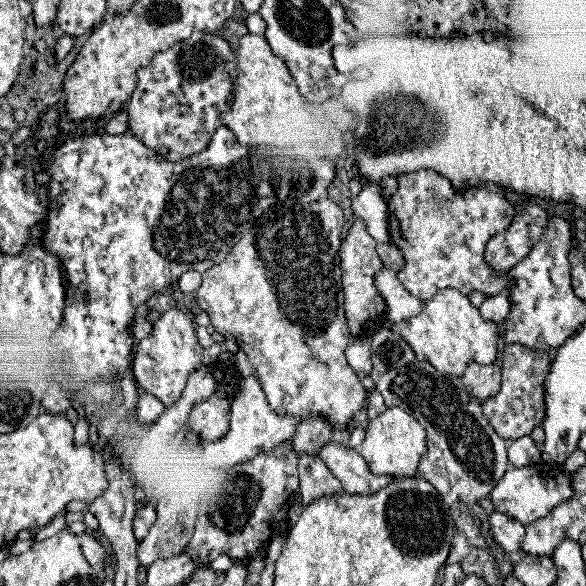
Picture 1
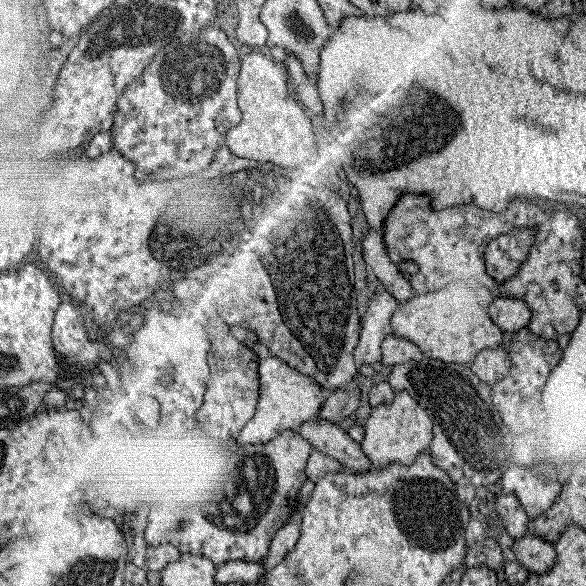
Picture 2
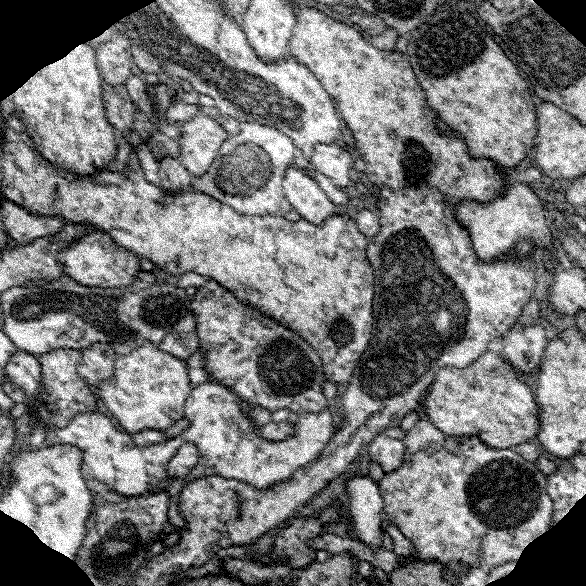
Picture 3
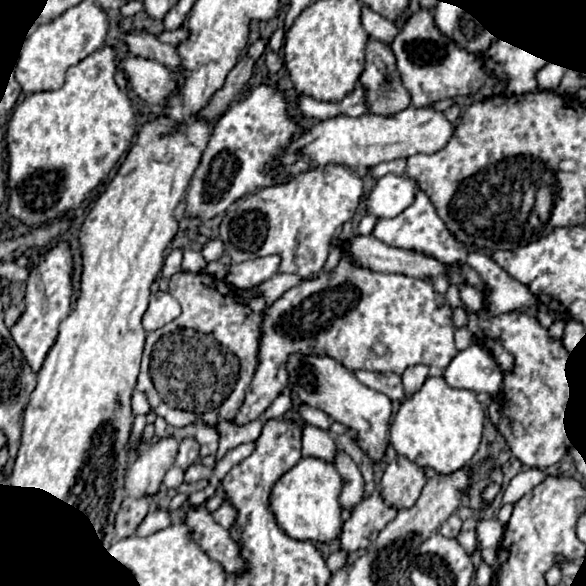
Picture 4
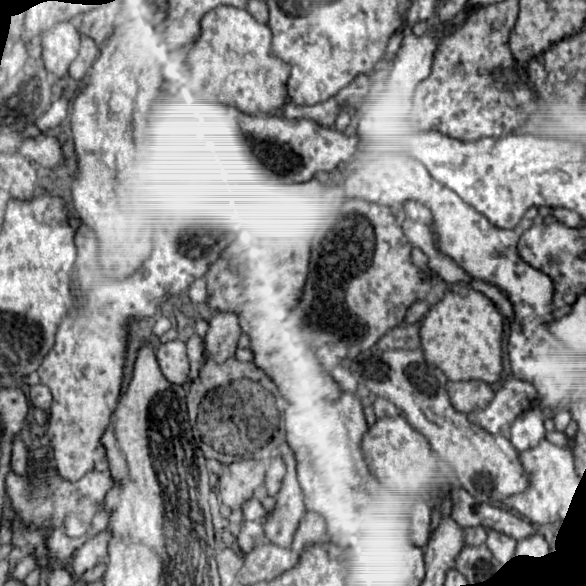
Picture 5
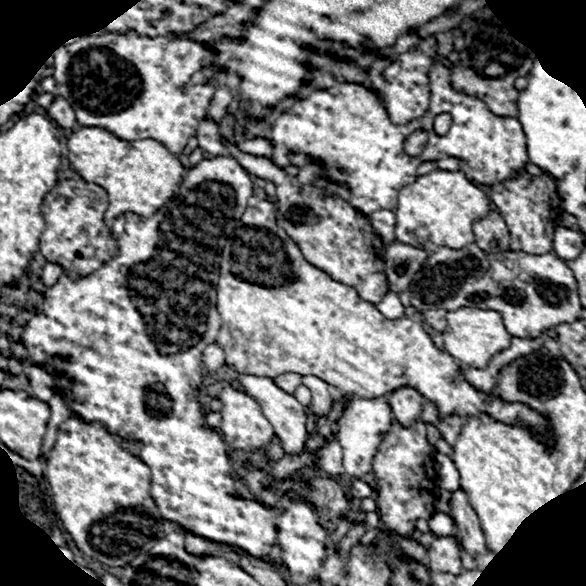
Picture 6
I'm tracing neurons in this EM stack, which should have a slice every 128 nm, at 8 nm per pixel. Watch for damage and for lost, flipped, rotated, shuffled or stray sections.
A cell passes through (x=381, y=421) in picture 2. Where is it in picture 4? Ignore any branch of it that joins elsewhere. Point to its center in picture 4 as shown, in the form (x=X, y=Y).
(x=305, y=502)

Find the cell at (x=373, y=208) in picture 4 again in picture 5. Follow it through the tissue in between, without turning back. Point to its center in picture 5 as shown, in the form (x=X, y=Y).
(x=413, y=64)

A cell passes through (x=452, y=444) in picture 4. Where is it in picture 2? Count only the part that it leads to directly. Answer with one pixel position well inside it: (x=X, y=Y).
(x=449, y=325)

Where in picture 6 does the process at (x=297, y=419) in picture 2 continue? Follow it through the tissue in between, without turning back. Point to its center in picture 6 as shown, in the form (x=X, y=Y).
(x=365, y=423)

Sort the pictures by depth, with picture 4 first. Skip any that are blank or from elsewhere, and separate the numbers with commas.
4, 5, 3, 6, 1, 2

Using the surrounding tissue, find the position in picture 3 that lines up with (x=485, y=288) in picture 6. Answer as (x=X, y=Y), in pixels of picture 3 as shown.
(x=102, y=314)

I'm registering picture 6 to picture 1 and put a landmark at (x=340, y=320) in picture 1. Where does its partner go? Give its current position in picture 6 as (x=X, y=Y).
(x=346, y=280)

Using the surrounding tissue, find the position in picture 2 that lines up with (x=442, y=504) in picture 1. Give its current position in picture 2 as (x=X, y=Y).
(x=448, y=496)

